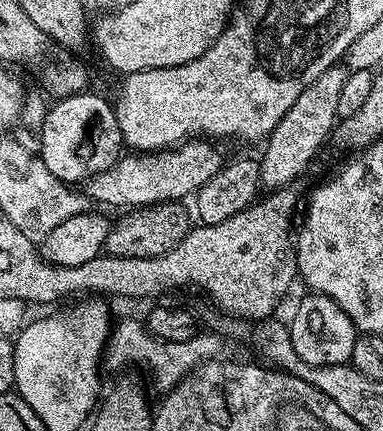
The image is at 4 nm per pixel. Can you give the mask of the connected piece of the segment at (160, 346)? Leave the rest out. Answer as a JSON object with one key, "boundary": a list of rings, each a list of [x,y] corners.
{"boundary":[[[127,317],[124,321],[116,320],[110,330],[105,350],[105,365],[111,369],[123,369],[136,361],[144,365],[151,372],[155,385],[162,391],[170,391],[195,368],[196,365],[204,364],[218,358],[225,344],[224,338],[214,331],[196,332],[193,339],[185,339],[185,343],[173,343],[172,341],[160,341],[151,336],[142,324],[139,325],[133,318]]]}

